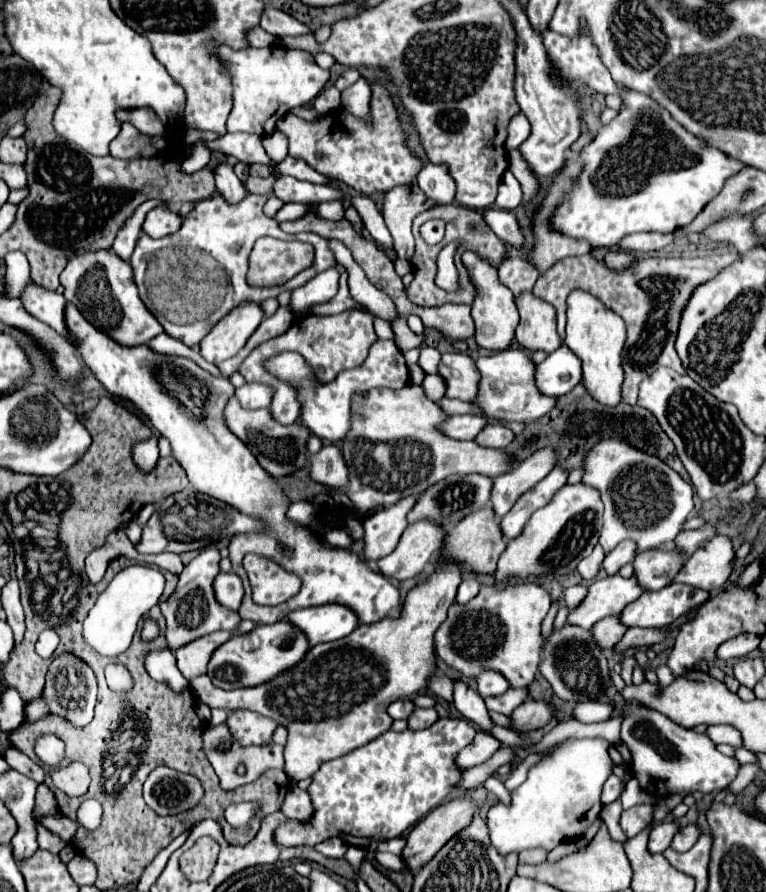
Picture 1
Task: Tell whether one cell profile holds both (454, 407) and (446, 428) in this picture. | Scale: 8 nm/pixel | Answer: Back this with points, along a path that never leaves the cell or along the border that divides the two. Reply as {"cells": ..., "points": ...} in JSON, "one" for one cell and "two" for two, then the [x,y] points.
{"cells":"two","points":[[447,416],[452,417],[452,415],[468,415],[468,413],[470,413],[471,415],[482,416]]}

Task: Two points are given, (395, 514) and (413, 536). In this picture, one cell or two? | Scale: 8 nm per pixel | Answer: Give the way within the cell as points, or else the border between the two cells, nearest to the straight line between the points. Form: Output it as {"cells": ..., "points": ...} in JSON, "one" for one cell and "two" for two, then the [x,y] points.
{"cells":"two","points":[[378,560],[396,549],[402,533],[404,533],[406,527],[409,527],[409,524]]}

